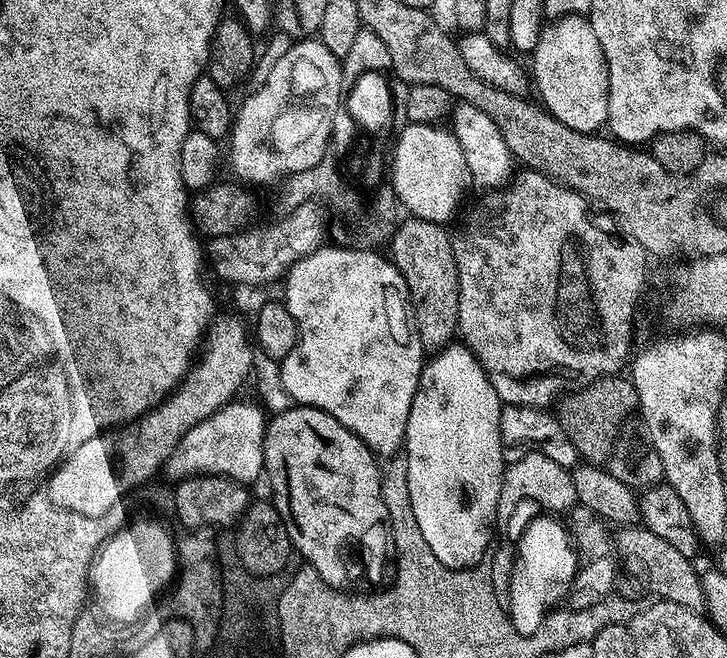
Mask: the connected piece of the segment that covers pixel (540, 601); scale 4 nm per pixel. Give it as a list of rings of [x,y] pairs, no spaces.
[[[540,514],[532,519],[525,528],[516,550],[516,558],[510,574],[508,596],[506,592],[506,611],[511,618],[511,626],[516,633],[529,636],[537,632],[538,627],[547,619],[548,613],[558,600],[569,595],[573,582],[577,577],[577,570],[580,570],[579,555],[571,538],[569,529],[557,521],[557,517]]]

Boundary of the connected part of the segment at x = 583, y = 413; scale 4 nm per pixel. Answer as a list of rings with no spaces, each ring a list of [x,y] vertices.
[[[609,378],[594,383],[583,389],[573,400],[576,401],[565,410],[564,416],[562,415],[562,423],[570,442],[581,457],[585,456],[583,459],[589,465],[607,465],[610,457],[616,452],[616,439],[619,438],[628,415],[631,412],[633,415],[640,406],[631,379]]]

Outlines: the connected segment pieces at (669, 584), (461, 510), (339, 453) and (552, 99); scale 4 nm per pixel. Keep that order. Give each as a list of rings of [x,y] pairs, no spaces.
[[[643,526],[625,527],[615,537],[616,550],[622,561],[623,571],[629,572],[644,588],[653,592],[653,597],[678,602],[678,606],[686,606],[686,610],[700,610],[704,608],[702,594],[701,573],[696,572],[696,564],[686,558],[666,538],[658,538],[658,534],[649,531]]]
[[[452,342],[447,347],[437,351],[423,365],[420,374],[420,381],[417,384],[417,392],[414,394],[413,405],[410,406],[409,421],[406,422],[403,455],[408,461],[408,493],[410,494],[410,506],[414,510],[414,518],[418,518],[418,530],[422,530],[422,538],[426,538],[426,546],[434,550],[434,558],[442,562],[448,568],[470,568],[485,559],[488,545],[493,543],[492,523],[496,520],[496,512],[500,508],[500,491],[504,481],[504,470],[506,459],[504,451],[506,445],[500,433],[500,410],[502,401],[499,394],[495,392],[494,386],[490,382],[484,368],[480,365],[478,358],[471,349],[460,342]]]
[[[288,406],[285,412],[280,412],[276,417],[269,419],[266,424],[266,433],[264,435],[264,472],[266,480],[268,476],[268,484],[272,487],[271,503],[275,504],[278,514],[282,514],[282,522],[286,522],[286,530],[292,539],[292,547],[297,553],[300,552],[305,556],[307,567],[318,570],[318,574],[325,580],[330,588],[343,589],[348,586],[351,580],[360,580],[367,574],[367,564],[372,560],[372,548],[368,545],[368,539],[376,532],[376,527],[387,521],[386,506],[382,498],[382,490],[380,489],[381,469],[376,469],[378,463],[377,457],[368,449],[363,442],[357,438],[346,426],[342,426],[342,422],[338,422],[330,414],[326,414],[317,408],[307,406]]]
[[[568,15],[545,25],[532,53],[532,80],[543,107],[572,130],[597,133],[609,116],[609,68],[601,42],[585,16]]]

